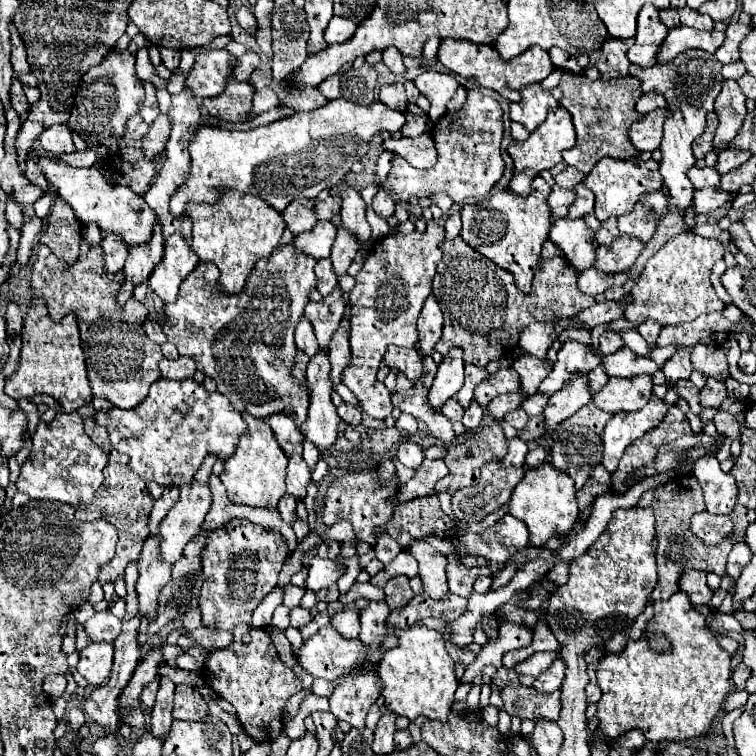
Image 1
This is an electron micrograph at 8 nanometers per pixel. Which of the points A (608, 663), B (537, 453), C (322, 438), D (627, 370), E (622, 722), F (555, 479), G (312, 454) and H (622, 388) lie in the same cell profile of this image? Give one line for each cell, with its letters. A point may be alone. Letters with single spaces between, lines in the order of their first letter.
A E
B
C
D
F
G
H

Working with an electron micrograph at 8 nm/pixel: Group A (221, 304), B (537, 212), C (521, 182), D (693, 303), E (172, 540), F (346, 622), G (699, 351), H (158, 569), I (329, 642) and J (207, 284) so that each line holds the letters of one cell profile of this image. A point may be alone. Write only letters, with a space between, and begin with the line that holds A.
A J
B
C
D
E
F
G
H
I

